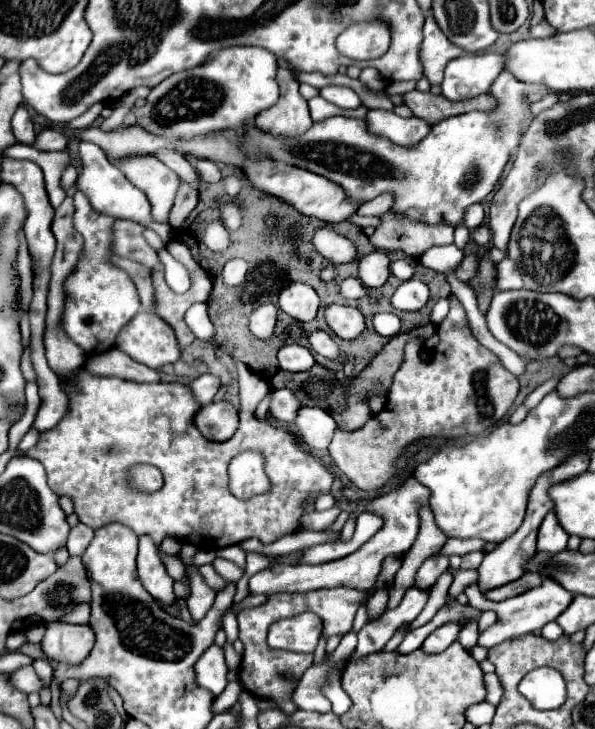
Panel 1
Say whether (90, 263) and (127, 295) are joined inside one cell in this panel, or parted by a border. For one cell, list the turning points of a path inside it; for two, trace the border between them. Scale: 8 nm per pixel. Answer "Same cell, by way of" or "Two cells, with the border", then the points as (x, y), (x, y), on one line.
Same cell, by way of (112, 275)

